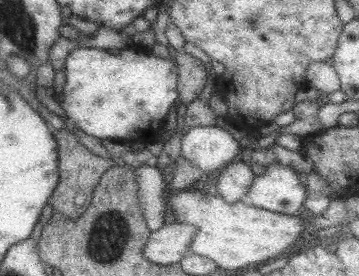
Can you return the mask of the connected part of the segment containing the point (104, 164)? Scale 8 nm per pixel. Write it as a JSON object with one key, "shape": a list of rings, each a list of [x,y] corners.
{"shape":[[[53,129],[52,134],[54,134],[55,140],[59,145],[60,183],[54,188],[49,205],[54,212],[61,213],[70,219],[76,219],[90,207],[96,185],[113,166],[115,160],[96,156],[96,154],[93,154],[80,144],[76,139],[76,135],[70,134],[66,129]]]}

